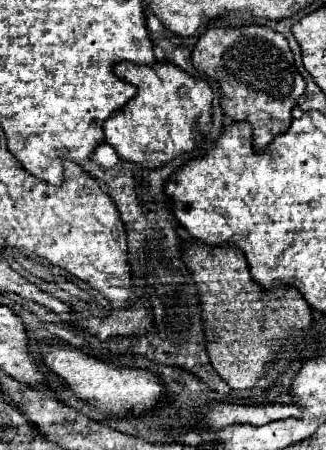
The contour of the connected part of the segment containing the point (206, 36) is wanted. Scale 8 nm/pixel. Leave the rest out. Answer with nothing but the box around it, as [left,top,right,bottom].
[191,26,305,152]

